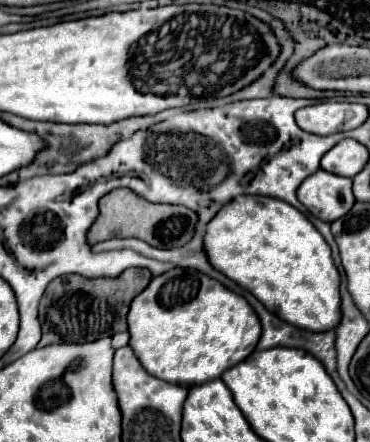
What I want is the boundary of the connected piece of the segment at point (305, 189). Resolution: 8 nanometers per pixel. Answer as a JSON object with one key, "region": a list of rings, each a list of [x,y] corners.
{"region":[[[318,170],[298,188],[298,200],[308,212],[324,222],[334,222],[354,206],[352,180]]]}

